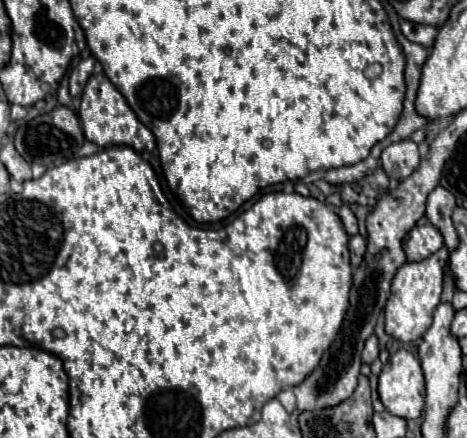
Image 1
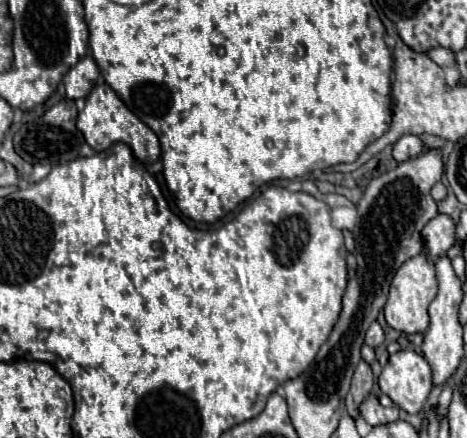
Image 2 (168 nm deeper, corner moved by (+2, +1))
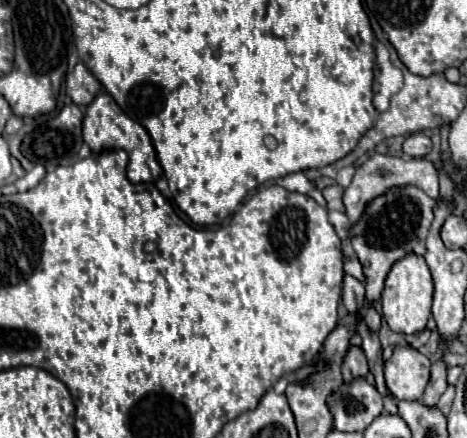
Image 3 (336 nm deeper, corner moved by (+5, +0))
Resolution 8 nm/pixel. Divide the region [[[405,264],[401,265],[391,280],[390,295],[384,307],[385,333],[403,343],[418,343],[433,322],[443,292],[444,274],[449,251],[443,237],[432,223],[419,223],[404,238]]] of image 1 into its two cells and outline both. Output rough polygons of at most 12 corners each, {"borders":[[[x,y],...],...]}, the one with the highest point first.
{"borders":[[[432,223],[416,224],[404,238],[406,262],[428,259],[443,246]],[[449,251],[401,265],[385,333],[418,343],[433,322]]]}

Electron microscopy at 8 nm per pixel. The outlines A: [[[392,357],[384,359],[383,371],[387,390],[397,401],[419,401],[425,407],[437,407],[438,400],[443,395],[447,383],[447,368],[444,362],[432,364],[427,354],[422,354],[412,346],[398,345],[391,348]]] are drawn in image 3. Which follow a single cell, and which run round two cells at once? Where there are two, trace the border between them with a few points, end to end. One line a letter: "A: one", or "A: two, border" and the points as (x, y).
A: two, border (433, 364), (430, 368), (429, 381), (420, 397), (421, 399)

